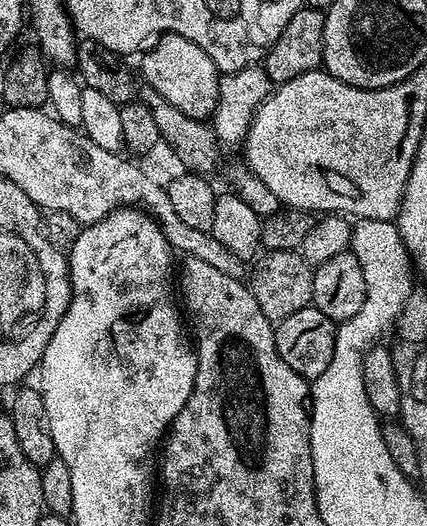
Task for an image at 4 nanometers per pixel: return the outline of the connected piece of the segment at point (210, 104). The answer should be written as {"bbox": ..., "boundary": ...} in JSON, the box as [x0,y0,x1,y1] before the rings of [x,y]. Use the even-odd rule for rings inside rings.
{"bbox":[142,32,221,122],"boundary":[[[169,32],[158,37],[142,56],[146,87],[157,90],[157,94],[161,94],[165,102],[177,106],[177,110],[189,114],[189,118],[207,122],[214,117],[219,101],[221,73],[213,58],[209,58],[209,54],[205,54],[205,50],[197,46],[197,42],[189,42],[189,38],[181,38],[181,34]]]}

